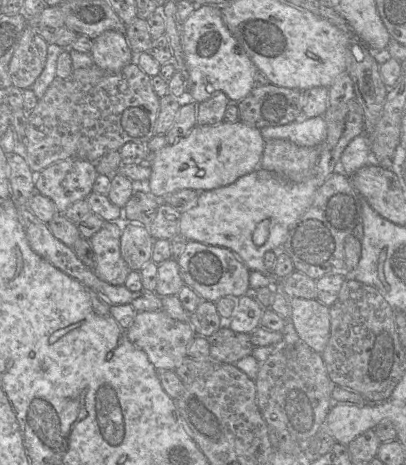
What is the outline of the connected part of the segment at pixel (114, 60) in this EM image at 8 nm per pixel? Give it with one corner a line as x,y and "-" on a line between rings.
105,31
93,41
90,55
94,65
106,73
118,73
132,62
133,52
125,34

